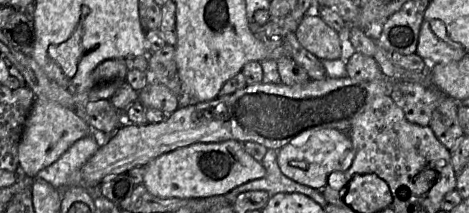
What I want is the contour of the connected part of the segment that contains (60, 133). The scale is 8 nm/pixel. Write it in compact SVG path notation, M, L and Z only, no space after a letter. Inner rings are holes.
M36 97L27 117L18 146L20 173L35 177L40 170L55 162L80 138L92 135L101 147L112 134L92 130L87 121L81 118L73 109L63 107L59 103L45 98Z

